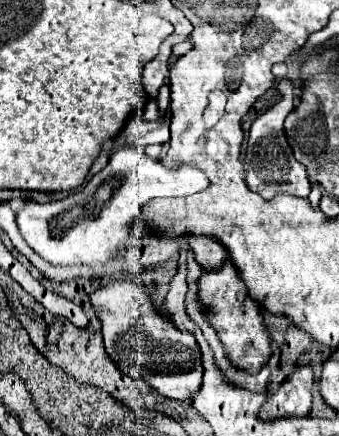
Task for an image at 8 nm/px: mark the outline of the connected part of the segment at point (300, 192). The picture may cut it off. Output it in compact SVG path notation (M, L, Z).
M283 78L276 80L275 88L283 94L282 99L270 107L266 113L262 113L250 127L250 139L248 139L248 153L246 153L246 183L252 191L260 193L264 199L272 199L276 195L294 195L294 197L306 197L310 193L310 181L306 175L306 167L300 165L290 145L286 143L284 135L284 119L294 109L294 95L298 89L292 80Z

